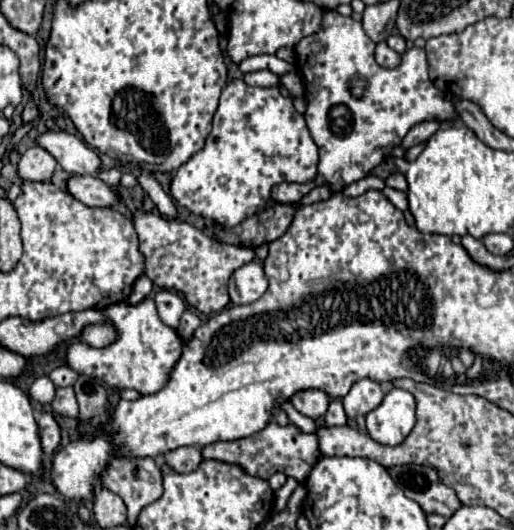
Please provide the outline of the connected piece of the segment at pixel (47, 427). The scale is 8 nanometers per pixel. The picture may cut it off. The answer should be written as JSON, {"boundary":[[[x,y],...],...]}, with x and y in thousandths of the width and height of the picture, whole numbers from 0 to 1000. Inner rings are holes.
{"boundary":[[[84,781],[76,789],[76,826],[80,826],[80,845],[88,857],[103,857],[107,845],[115,842],[119,834],[119,815],[115,815],[115,804],[107,796],[107,789],[99,781]]]}

